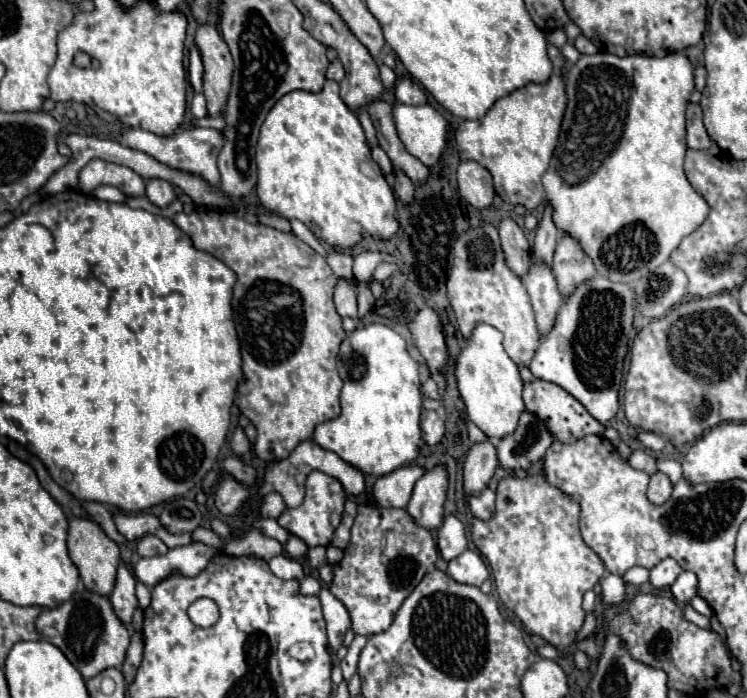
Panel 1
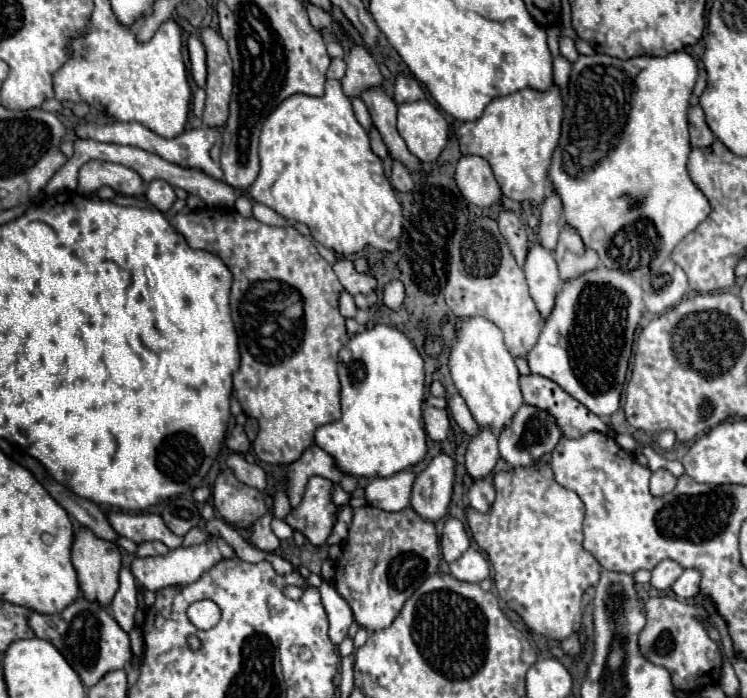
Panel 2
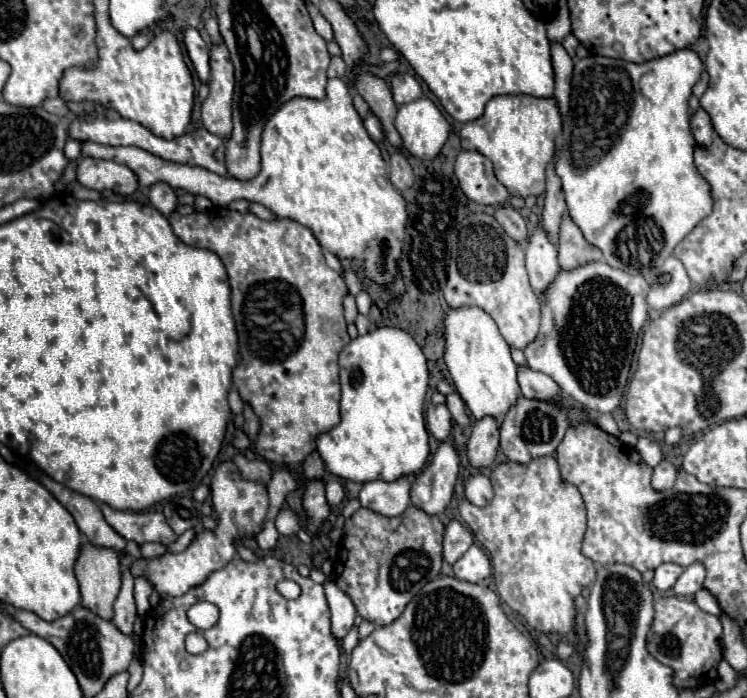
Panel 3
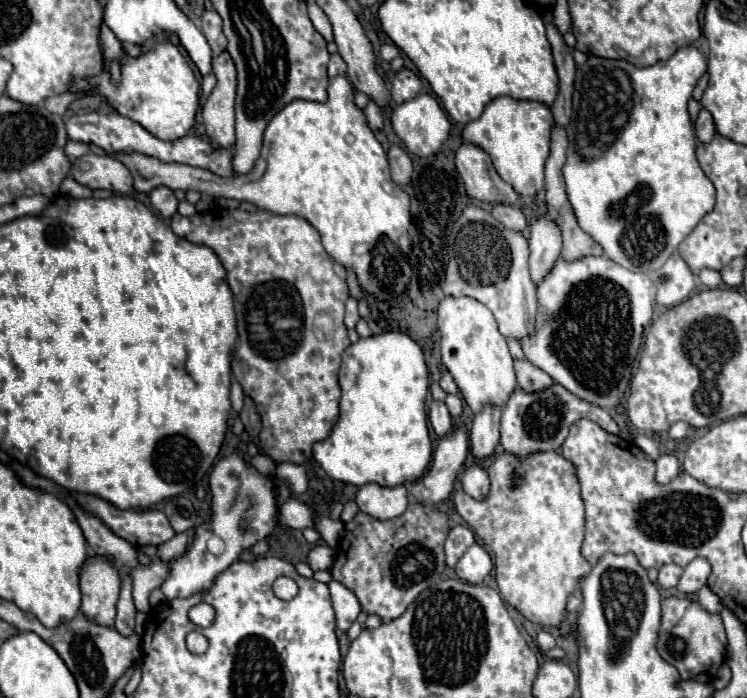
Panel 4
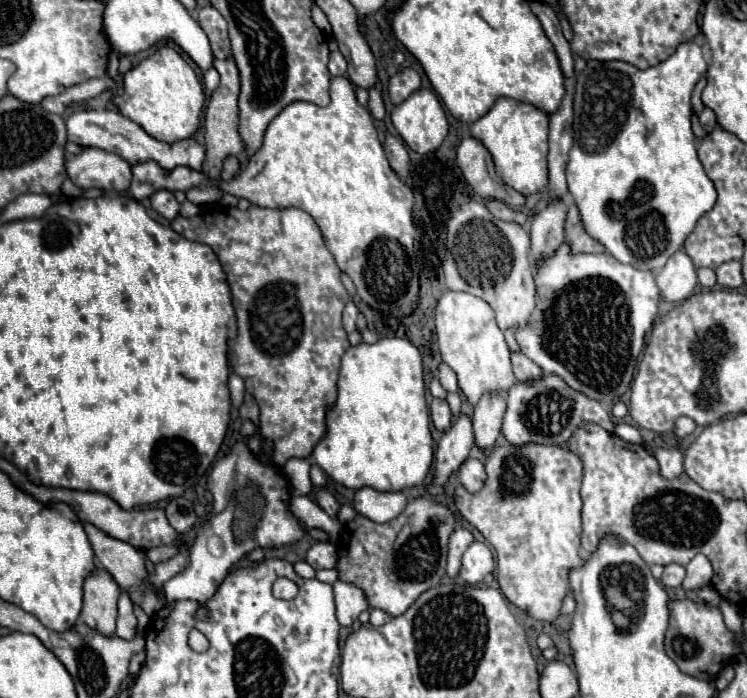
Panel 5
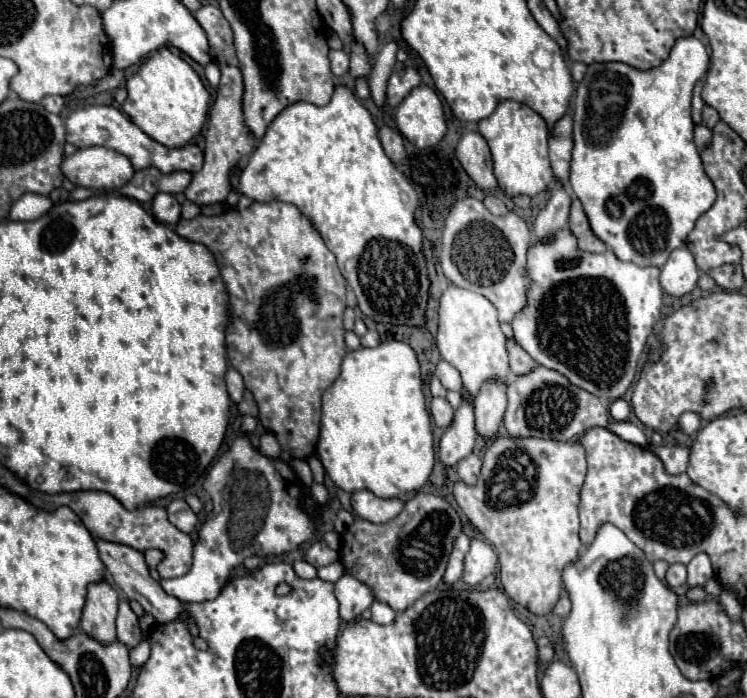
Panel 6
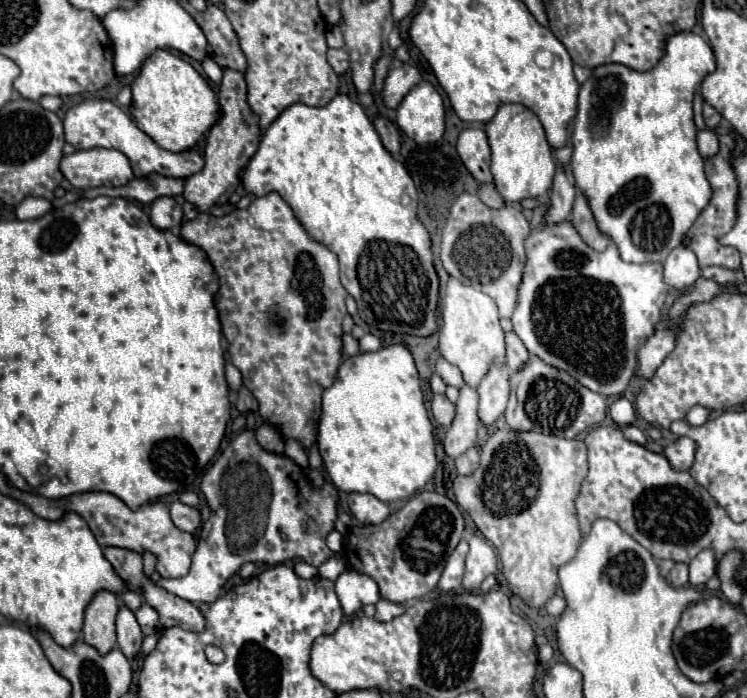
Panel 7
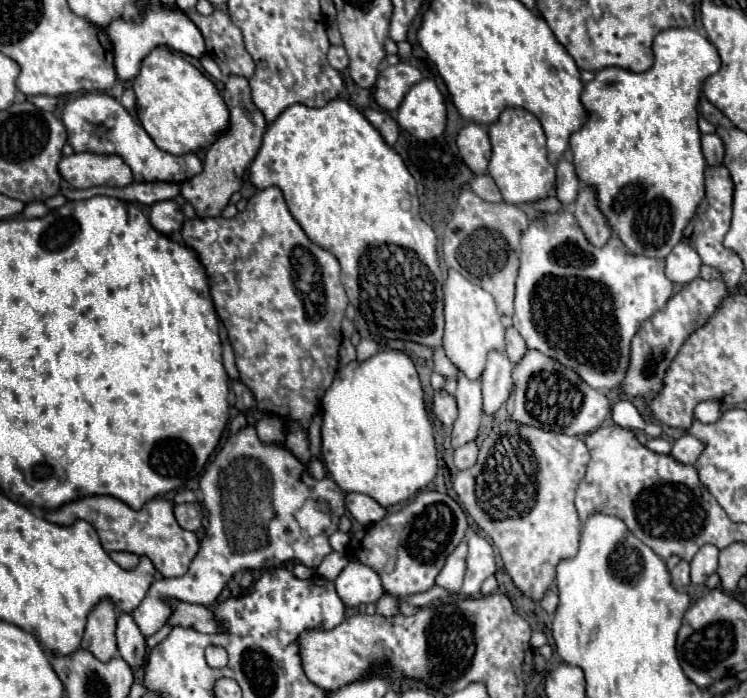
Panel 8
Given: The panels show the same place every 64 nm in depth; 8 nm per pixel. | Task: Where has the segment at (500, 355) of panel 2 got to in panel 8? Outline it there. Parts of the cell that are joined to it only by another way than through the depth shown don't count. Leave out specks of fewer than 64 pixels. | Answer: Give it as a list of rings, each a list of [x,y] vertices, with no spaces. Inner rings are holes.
[[[448,270],[448,278],[444,284],[444,318],[446,326],[442,348],[446,356],[464,372],[464,376],[468,376],[468,380],[478,380],[484,372],[488,352],[504,350],[504,326],[500,324],[496,302],[488,292],[468,282],[460,272]]]

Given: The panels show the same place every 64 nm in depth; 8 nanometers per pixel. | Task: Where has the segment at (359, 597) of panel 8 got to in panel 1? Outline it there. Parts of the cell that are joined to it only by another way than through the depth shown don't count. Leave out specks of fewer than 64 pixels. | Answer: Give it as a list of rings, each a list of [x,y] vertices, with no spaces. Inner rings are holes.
[[[326,586],[322,588],[318,598],[322,602],[322,612],[324,612],[324,620],[326,620],[328,646],[332,652],[336,652],[342,646],[346,630],[350,628],[350,614],[344,608],[344,604],[330,594],[330,590]]]

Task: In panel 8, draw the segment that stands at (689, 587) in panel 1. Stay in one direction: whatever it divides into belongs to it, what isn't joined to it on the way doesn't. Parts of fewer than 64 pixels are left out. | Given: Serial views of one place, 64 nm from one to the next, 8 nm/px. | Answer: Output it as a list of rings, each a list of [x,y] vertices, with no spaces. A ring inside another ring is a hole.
[[[706,544],[698,550],[698,554],[690,562],[690,580],[692,584],[704,584],[708,576],[712,576],[718,568],[718,548]]]

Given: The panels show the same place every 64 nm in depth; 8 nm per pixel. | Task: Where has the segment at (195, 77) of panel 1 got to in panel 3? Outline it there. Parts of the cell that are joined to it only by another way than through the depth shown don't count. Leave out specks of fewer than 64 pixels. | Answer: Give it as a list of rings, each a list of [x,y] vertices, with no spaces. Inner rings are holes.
[[[188,28],[186,30],[186,40],[184,40],[186,48],[188,48],[188,56],[192,60],[192,66],[194,66],[194,72],[196,76],[200,78],[200,82],[204,84],[210,76],[210,66],[208,66],[208,44],[204,42],[204,38],[200,36],[198,30],[194,28]]]

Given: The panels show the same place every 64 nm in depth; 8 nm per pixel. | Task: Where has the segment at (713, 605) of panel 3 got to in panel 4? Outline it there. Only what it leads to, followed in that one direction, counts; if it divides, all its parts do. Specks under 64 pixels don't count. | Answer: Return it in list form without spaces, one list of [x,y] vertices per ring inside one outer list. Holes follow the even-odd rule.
[[[704,586],[698,593],[698,602],[700,606],[711,612],[711,613],[720,613],[723,605],[720,602],[720,598],[712,590],[708,590],[708,586]]]

